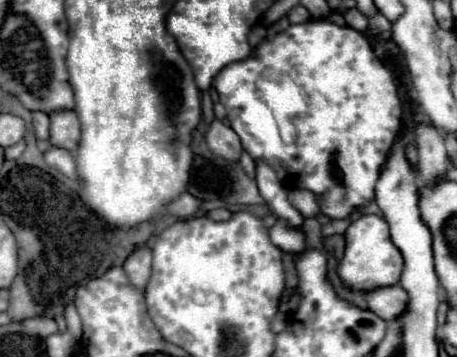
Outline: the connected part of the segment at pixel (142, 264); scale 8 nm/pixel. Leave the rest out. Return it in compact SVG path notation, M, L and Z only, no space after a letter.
M138 247L130 253L130 257L124 261L124 271L134 287L144 291L146 279L150 277L150 263L152 263L152 253L148 247Z

